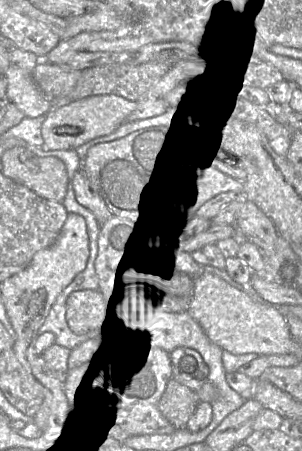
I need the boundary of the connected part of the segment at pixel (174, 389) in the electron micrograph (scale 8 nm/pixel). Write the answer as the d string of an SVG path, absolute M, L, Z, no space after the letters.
M175 379L166 383L158 407L162 415L176 428L186 428L199 403L196 392L190 390Z

